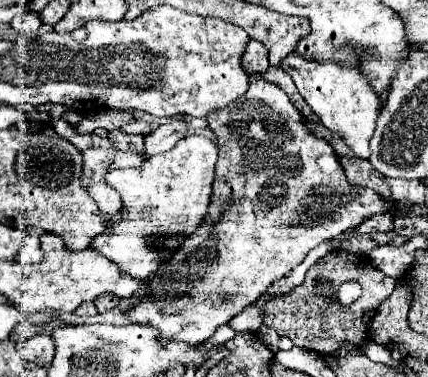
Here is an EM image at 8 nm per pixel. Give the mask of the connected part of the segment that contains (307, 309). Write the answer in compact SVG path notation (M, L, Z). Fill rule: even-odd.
M331 251L319 263L315 263L305 281L283 297L273 297L265 305L263 323L275 329L281 337L289 337L295 347L303 347L317 353L333 353L341 343L361 345L367 339L363 315L379 307L379 301L387 299L395 289L395 279L387 277L383 271L375 269L371 261L363 255L353 255L347 251ZM345 281L355 281L361 285L363 293L351 307L341 307L337 303L337 289Z

